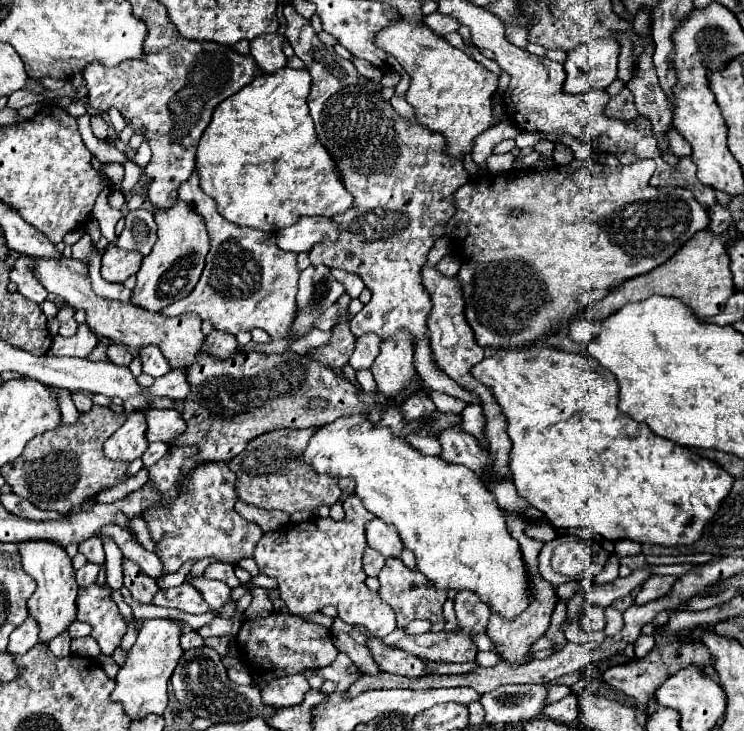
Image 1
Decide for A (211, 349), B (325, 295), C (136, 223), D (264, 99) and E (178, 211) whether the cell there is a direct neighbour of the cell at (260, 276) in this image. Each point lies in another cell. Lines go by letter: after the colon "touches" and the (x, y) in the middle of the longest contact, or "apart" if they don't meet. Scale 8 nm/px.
A: touches (224, 332)
B: touches (295, 304)
C: apart
D: touches (221, 214)
E: touches (205, 257)

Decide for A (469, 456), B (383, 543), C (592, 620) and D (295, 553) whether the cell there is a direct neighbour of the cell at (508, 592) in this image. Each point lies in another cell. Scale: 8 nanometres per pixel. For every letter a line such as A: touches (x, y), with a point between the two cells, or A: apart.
A: touches (460, 464)
B: touches (393, 528)
C: apart
D: touches (364, 506)

